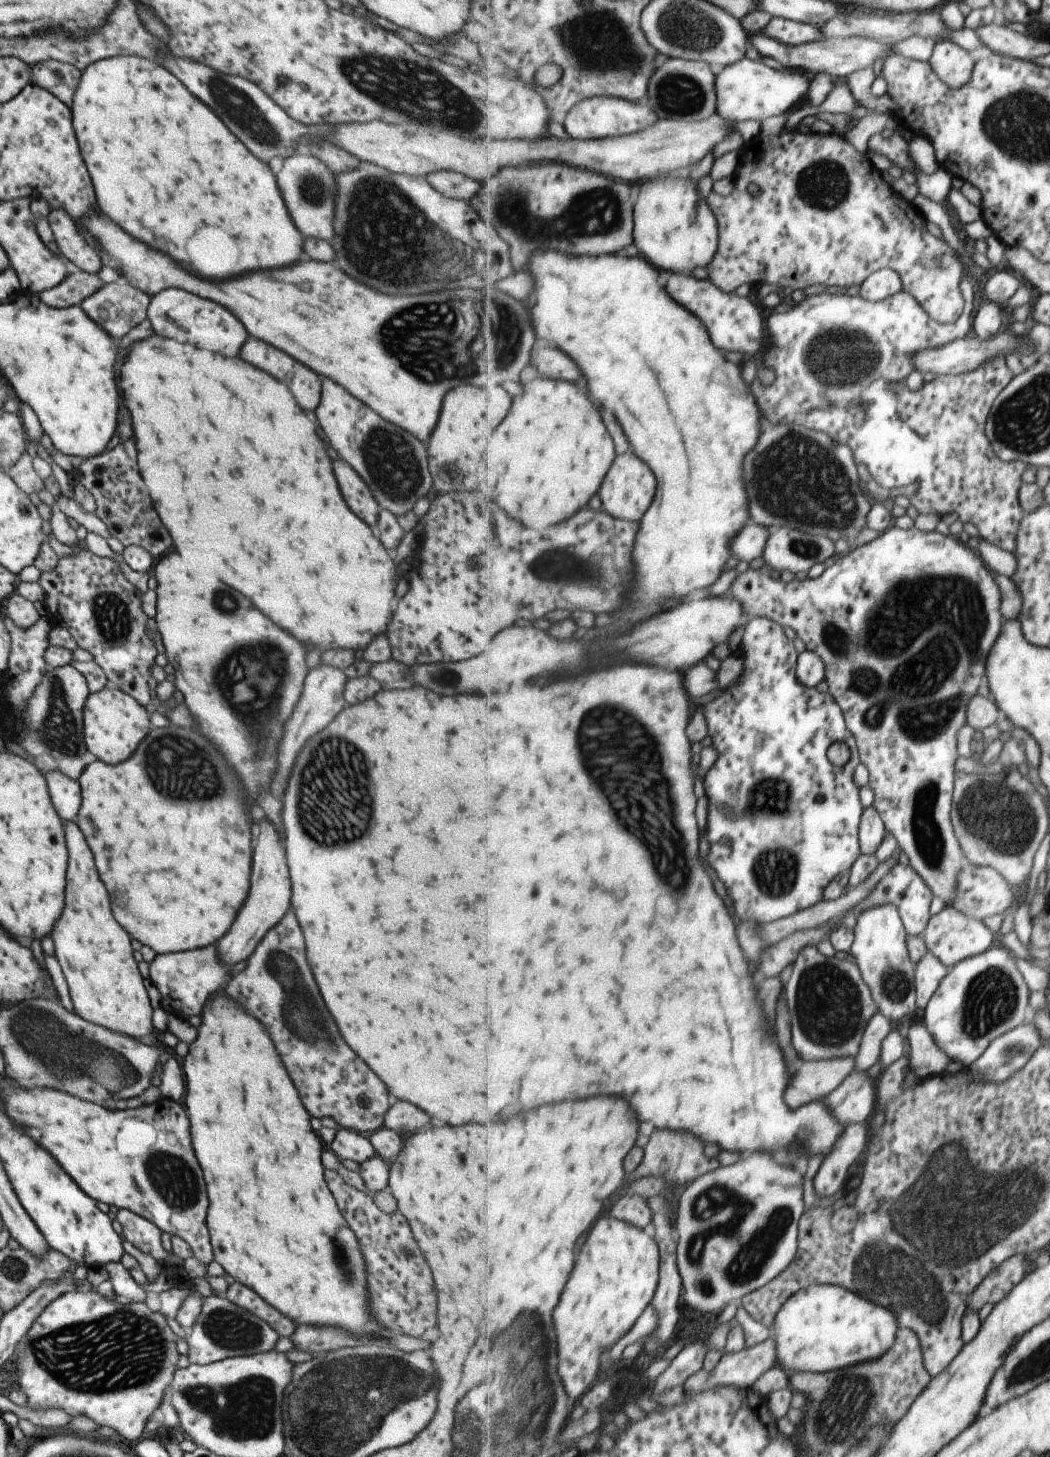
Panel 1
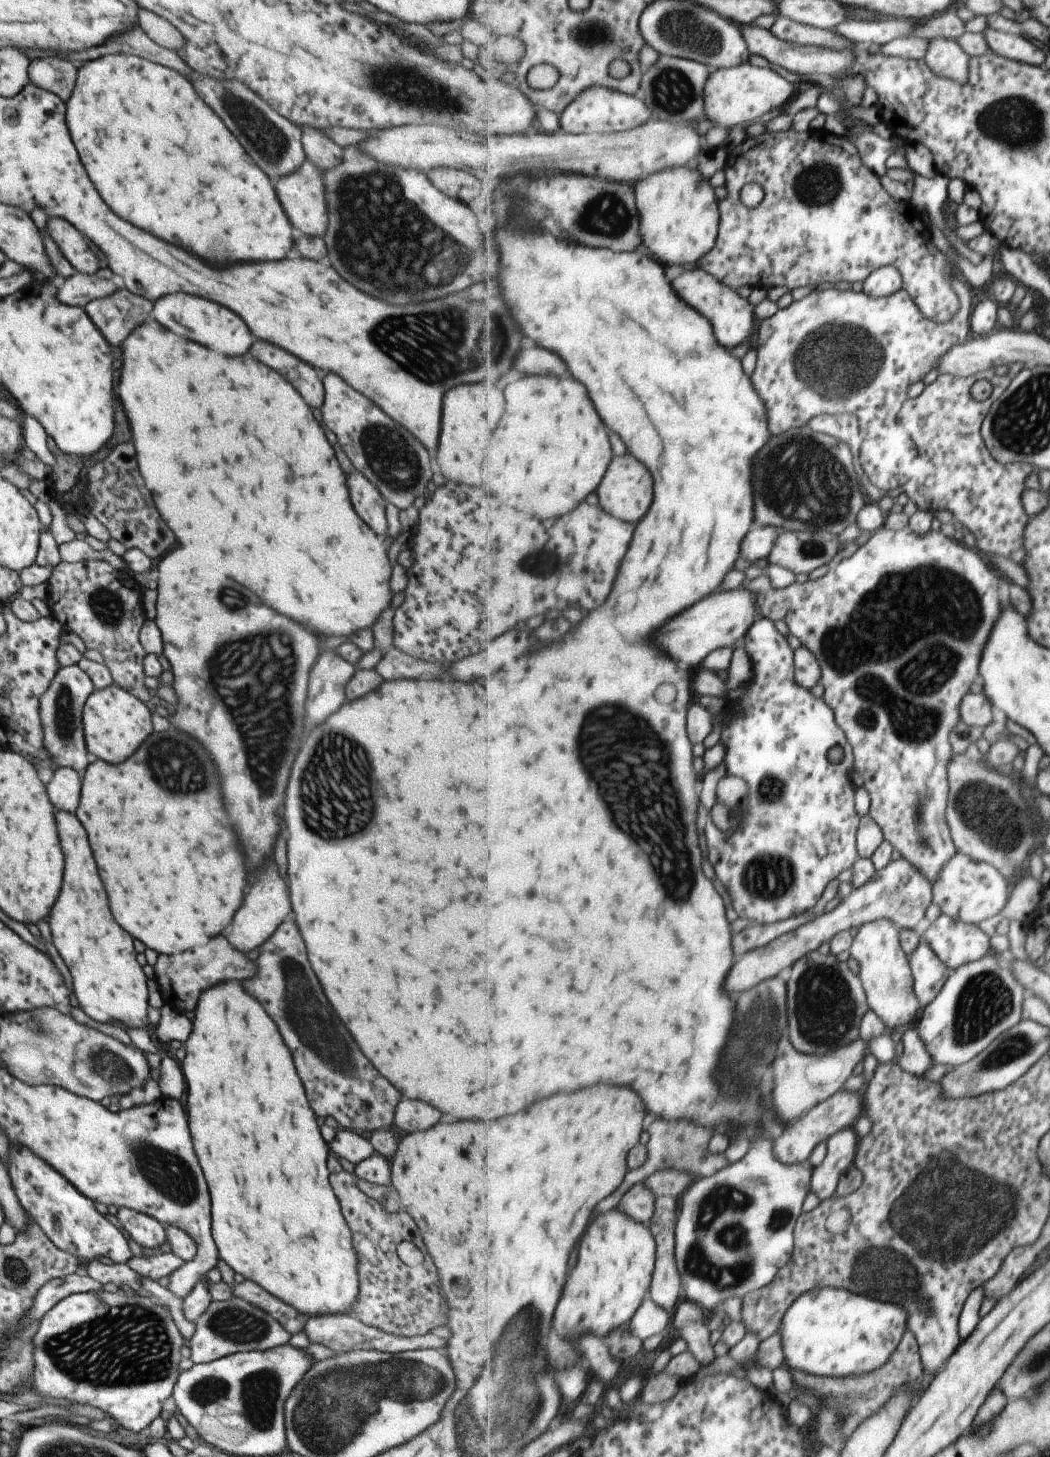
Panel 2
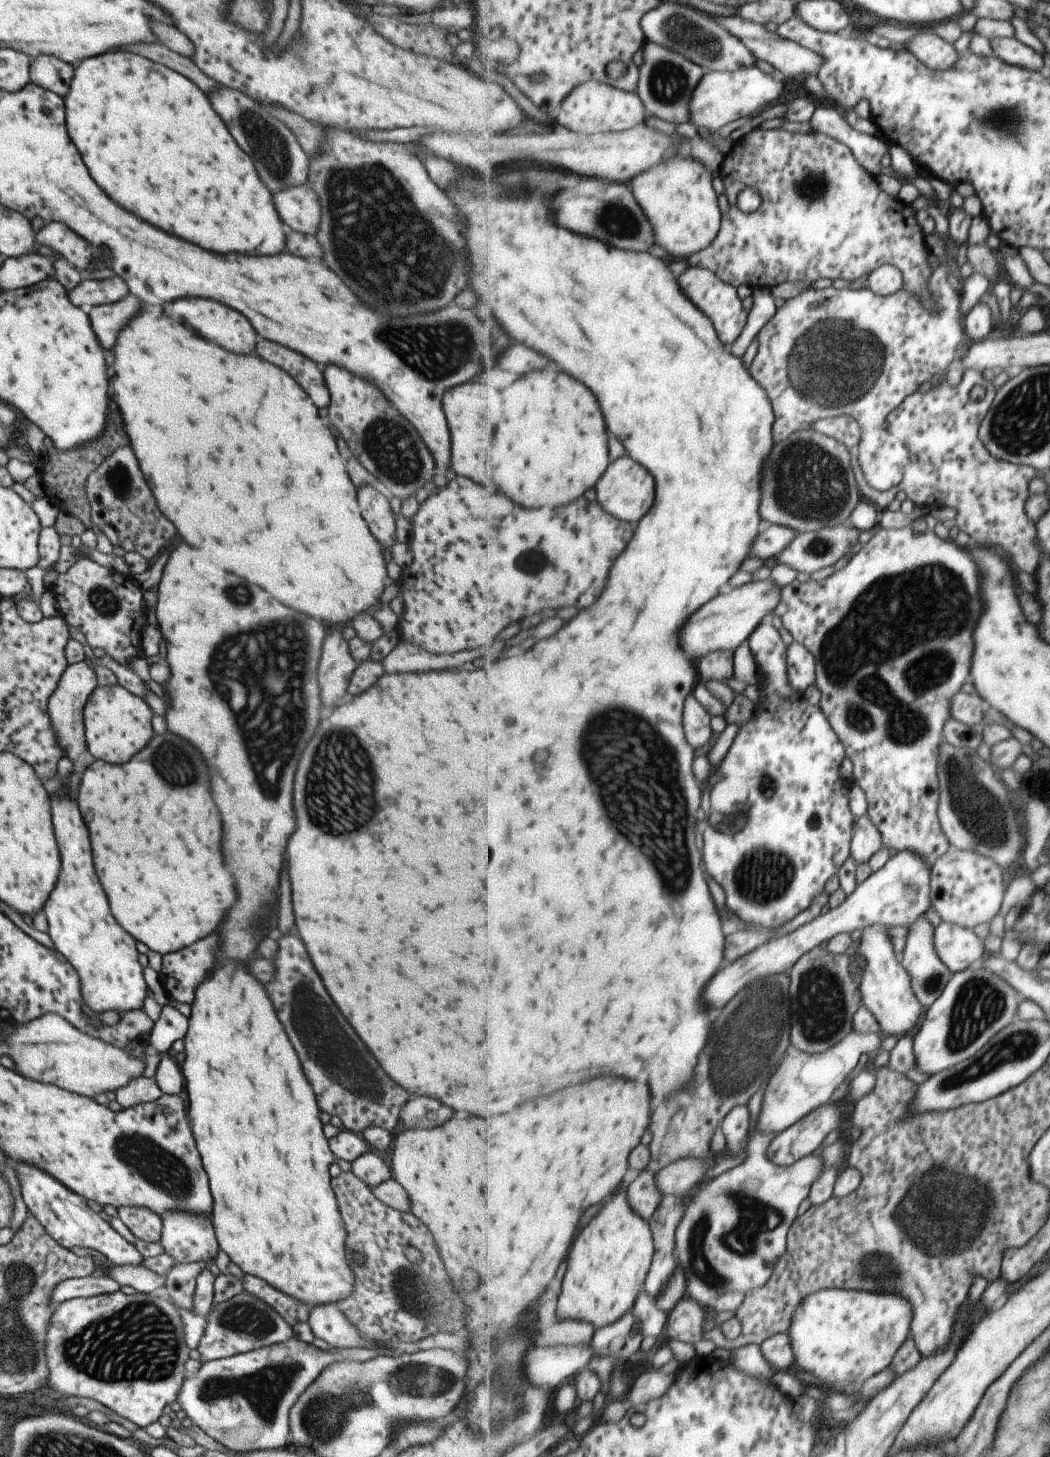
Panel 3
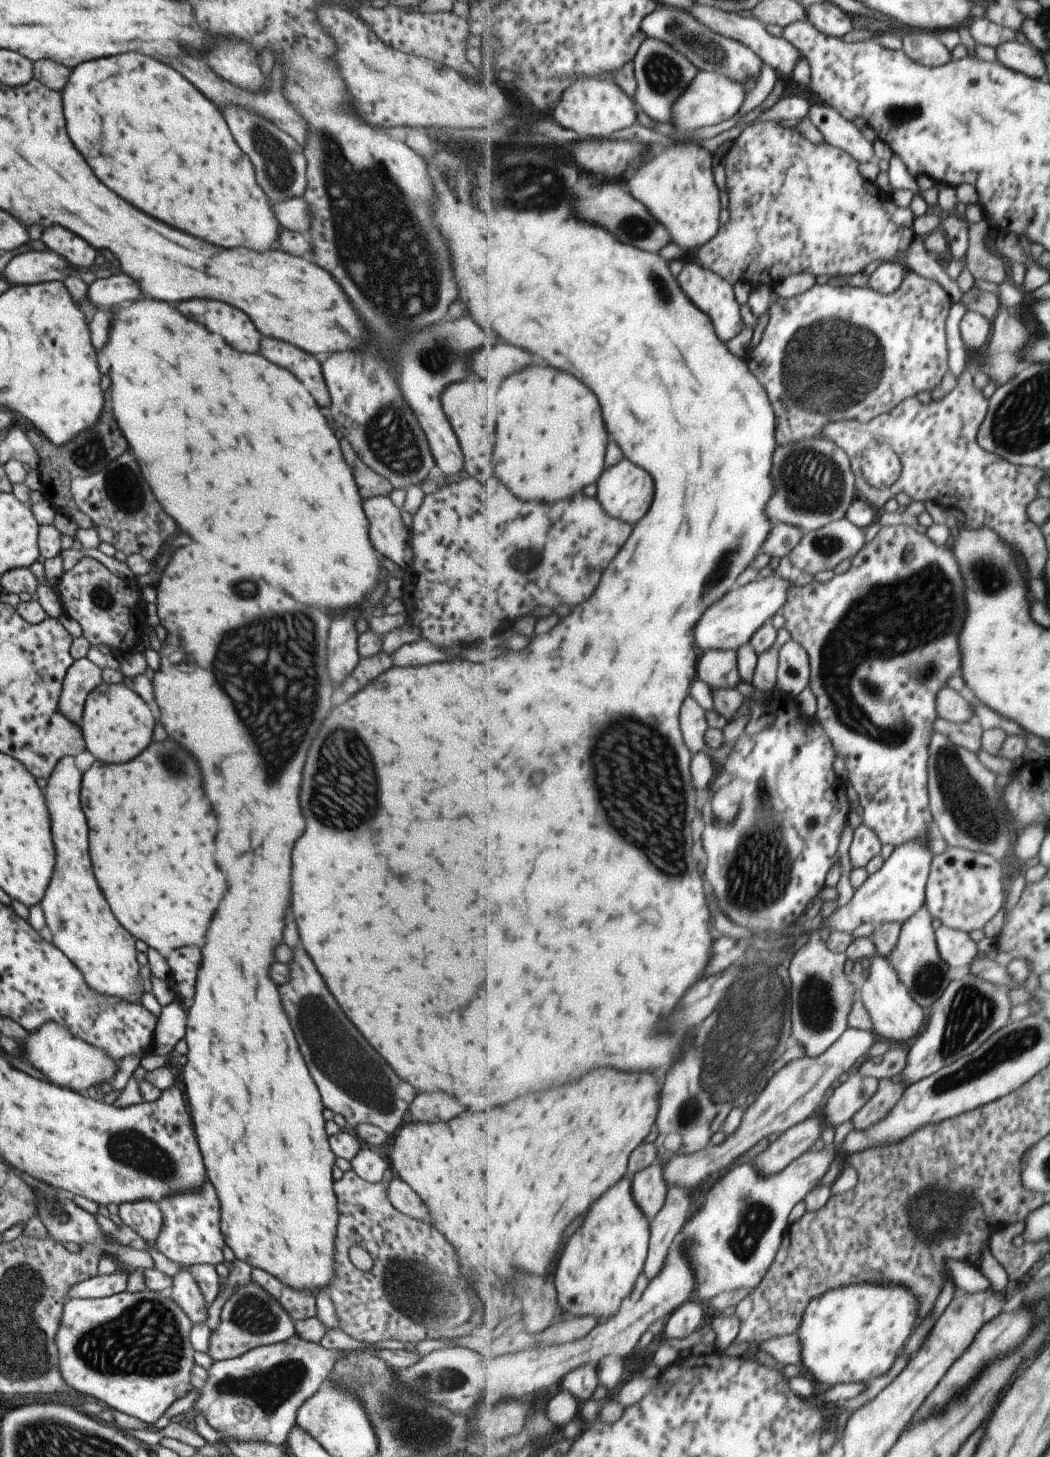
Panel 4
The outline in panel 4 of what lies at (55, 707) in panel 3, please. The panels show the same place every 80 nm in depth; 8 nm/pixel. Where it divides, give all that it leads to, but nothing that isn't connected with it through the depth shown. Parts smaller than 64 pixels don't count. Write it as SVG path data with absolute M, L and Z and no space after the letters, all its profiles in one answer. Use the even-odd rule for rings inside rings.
M86 657L74 660L64 673L58 711L80 728L86 696L102 682L102 670Z

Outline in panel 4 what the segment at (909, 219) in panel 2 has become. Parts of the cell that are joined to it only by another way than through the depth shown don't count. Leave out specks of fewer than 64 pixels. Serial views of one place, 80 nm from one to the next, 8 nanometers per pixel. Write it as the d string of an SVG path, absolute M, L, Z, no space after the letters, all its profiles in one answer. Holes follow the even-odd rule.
M767 120L749 123L740 135L733 140L733 145L727 150L725 157L725 175L730 198L729 220L720 228L713 239L707 242L705 246L701 246L696 252L697 263L711 269L713 272L718 272L719 276L730 281L731 284L737 284L739 281L745 283L757 282L757 284L766 284L773 288L778 281L785 280L787 276L799 272L808 272L814 274L815 277L819 274L828 274L832 277L834 274L849 274L852 276L857 272L862 273L875 260L880 260L882 263L897 261L895 258L897 253L903 252L913 242L913 237L917 235L914 232L915 218L908 207L897 207L893 198L882 191L875 182L865 180L859 172L859 163L845 149L830 145L825 141L821 145L813 144L799 130L781 126L780 121Z

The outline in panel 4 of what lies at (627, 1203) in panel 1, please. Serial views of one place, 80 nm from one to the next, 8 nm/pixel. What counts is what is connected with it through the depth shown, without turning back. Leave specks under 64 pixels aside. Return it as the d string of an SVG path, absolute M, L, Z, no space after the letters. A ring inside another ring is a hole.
M661 1162L653 1163L649 1168L638 1172L632 1184L637 1204L652 1222L662 1211L669 1191L665 1165Z

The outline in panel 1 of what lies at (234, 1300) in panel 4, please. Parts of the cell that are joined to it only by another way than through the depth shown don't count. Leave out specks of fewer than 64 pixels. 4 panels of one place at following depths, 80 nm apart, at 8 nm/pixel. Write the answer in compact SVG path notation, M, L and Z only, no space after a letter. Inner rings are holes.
M225 1296L205 1297L201 1312L187 1332L187 1360L190 1364L206 1365L224 1358L252 1355L273 1350L278 1332L252 1312L233 1304Z

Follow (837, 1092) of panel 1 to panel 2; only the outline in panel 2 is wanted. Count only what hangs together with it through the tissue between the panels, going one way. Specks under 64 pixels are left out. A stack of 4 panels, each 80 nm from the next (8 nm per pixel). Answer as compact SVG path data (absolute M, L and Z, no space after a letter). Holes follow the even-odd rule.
M839 1091L830 1099L818 1104L813 1110L806 1112L799 1120L789 1124L785 1128L780 1137L774 1140L774 1153L778 1159L788 1165L794 1165L800 1162L805 1162L811 1156L811 1150L815 1146L819 1146L821 1142L828 1140L843 1128L847 1129L853 1126L857 1116L863 1115L864 1106L862 1105L864 1098L859 1098L857 1094Z

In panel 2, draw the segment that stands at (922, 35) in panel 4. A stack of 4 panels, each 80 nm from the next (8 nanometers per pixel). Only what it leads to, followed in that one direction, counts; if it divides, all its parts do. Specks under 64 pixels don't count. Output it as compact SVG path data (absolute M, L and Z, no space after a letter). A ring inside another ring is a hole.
M930 39L924 60L939 76L967 84L971 56L953 39Z

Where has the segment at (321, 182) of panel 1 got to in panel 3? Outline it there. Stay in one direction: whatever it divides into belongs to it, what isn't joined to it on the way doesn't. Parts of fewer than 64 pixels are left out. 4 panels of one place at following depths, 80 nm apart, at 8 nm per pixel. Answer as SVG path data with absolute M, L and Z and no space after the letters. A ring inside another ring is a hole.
M306 182L299 188L287 188L287 190L277 192L273 196L273 206L275 206L279 218L283 220L283 224L287 224L291 230L301 232L301 234L311 234L311 236L315 234L315 228L319 222L319 202L313 191L306 187Z

